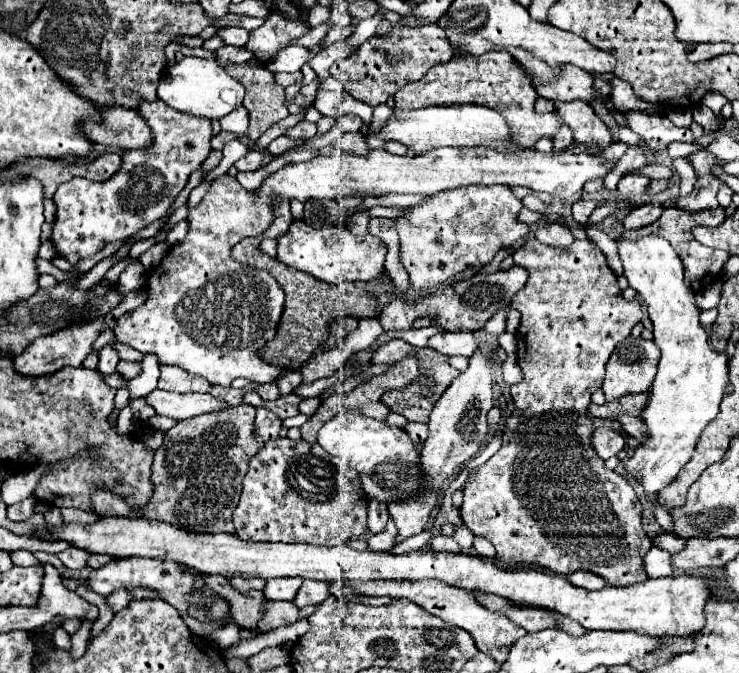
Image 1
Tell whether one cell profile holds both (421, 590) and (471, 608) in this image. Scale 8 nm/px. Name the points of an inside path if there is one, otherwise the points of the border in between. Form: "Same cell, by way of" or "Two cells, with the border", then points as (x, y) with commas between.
Same cell, by way of (446, 594)

